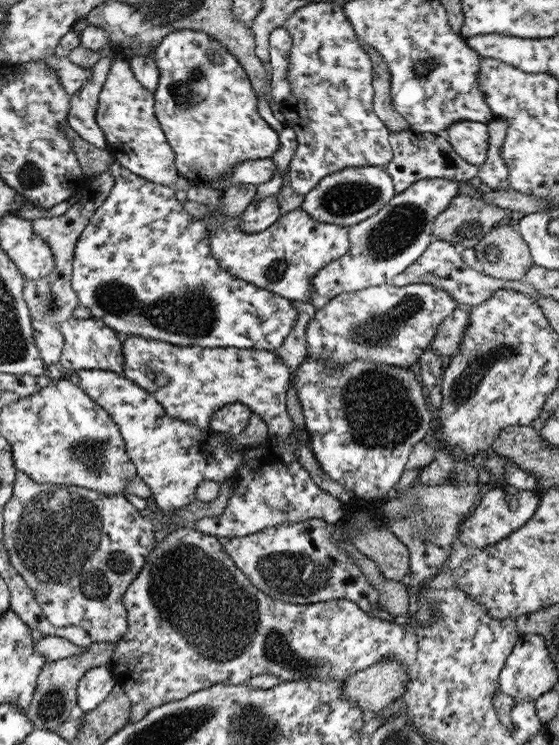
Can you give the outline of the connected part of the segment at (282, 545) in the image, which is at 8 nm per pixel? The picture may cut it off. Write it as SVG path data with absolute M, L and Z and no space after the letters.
M310 518L294 524L280 524L264 528L248 536L232 537L224 541L224 550L246 574L256 588L274 597L277 601L290 604L314 604L334 599L348 599L355 602L364 612L382 608L380 592L366 580L364 572L352 562L352 558L332 542L332 524L322 518Z

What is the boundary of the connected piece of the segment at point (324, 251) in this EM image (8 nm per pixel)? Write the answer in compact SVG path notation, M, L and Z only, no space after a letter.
M192 185L186 194L189 200L200 202L211 210L204 222L207 222L205 226L210 234L210 248L218 265L235 278L291 301L310 302L310 280L328 263L343 257L350 248L348 227L314 220L301 208L281 215L262 232L248 233L238 228L239 217L222 219L217 212L222 190Z

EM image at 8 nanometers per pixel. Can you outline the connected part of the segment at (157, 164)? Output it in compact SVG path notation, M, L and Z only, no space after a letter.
M116 58L99 94L96 122L107 141L107 151L123 168L155 184L173 186L178 179L175 153L155 115L155 98L130 69L129 61Z

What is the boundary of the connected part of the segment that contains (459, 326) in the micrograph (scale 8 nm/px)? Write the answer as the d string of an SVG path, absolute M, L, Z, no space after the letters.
M456 307L456 310L446 316L438 325L434 340L429 347L446 360L454 356L462 344L462 336L470 326L470 311L468 308Z

